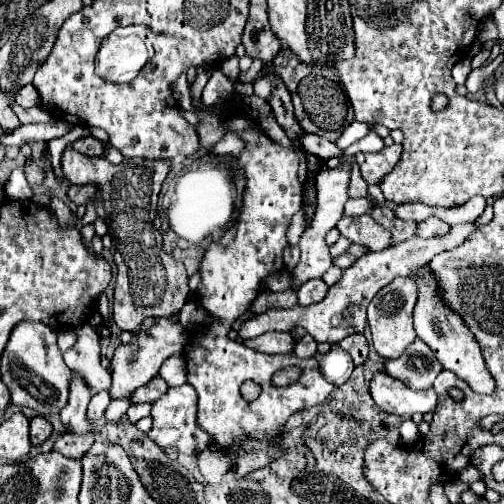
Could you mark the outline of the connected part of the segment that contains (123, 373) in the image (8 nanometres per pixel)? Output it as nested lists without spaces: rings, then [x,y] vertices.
[[[154,317],[154,327],[134,331],[130,343],[122,343],[114,351],[114,357],[112,357],[112,363],[110,363],[110,371],[112,371],[110,397],[128,397],[136,387],[146,385],[152,377],[158,375],[160,365],[168,357],[184,351],[186,343],[188,343],[186,329],[170,317],[164,317],[164,319]]]

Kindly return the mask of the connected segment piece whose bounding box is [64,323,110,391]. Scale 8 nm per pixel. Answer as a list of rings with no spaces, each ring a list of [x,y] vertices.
[[[76,325],[76,345],[64,353],[64,363],[78,373],[94,391],[110,389],[110,373],[100,365],[100,343],[96,331],[88,325]]]

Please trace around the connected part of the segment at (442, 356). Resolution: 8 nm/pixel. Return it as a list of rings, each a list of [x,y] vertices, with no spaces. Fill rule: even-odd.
[[[422,267],[418,271],[418,275],[422,277],[422,281],[420,281],[420,297],[418,297],[418,303],[416,303],[416,309],[414,309],[414,329],[416,329],[418,337],[434,351],[436,359],[440,361],[440,365],[444,369],[452,371],[458,379],[466,381],[468,387],[474,393],[480,393],[480,395],[494,393],[496,383],[494,383],[492,375],[488,373],[488,369],[484,365],[484,359],[480,355],[480,347],[478,347],[474,335],[468,331],[468,327],[462,323],[462,319],[458,315],[454,315],[452,311],[448,311],[440,303],[440,299],[436,295],[436,281],[432,279],[430,269]]]

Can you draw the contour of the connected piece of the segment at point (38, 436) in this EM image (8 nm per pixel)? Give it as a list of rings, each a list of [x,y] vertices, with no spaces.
[[[32,417],[30,419],[30,441],[32,445],[42,445],[52,433],[52,425],[50,421],[46,421],[44,417]]]

